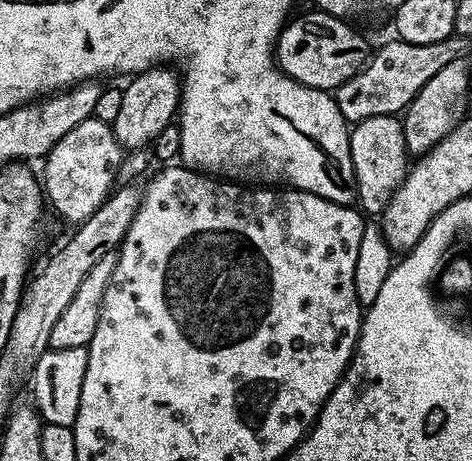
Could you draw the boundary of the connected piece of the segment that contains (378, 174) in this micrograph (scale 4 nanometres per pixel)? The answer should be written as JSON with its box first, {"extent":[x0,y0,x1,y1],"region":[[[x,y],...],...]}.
{"extent":[348,115,410,214],"region":[[[374,115],[374,119],[362,119],[355,122],[351,126],[348,138],[350,139],[350,159],[354,163],[354,179],[356,180],[359,208],[365,214],[383,214],[384,208],[390,203],[394,191],[398,191],[398,187],[404,182],[404,177],[410,168],[410,154],[404,138],[404,122],[396,115]]]}

